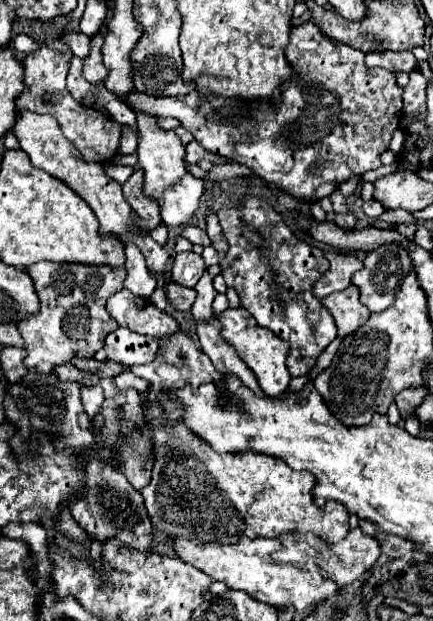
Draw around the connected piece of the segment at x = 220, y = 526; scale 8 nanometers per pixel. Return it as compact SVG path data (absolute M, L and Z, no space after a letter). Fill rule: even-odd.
M178 329L176 333L162 335L158 337L158 353L154 361L146 365L134 365L130 371L146 381L150 381L148 391L144 393L144 413L146 419L150 421L152 427L152 437L154 437L154 471L152 471L152 481L142 489L142 497L146 501L146 511L152 519L152 525L164 533L168 539L174 537L196 537L200 543L236 543L244 533L250 539L256 537L280 537L290 531L290 525L294 523L300 531L304 533L314 533L320 539L328 543L338 543L344 539L350 531L348 527L348 513L342 504L336 501L328 501L324 508L314 505L312 489L315 485L315 478L306 471L294 471L286 465L286 461L270 455L262 455L256 451L242 451L242 453L216 453L200 435L196 435L192 429L184 425L184 407L172 399L168 389L181 389L189 384L194 391L203 383L222 383L224 377L218 373L208 355L202 353L192 335ZM258 481L266 481L266 489L258 489Z

